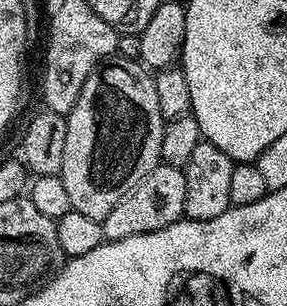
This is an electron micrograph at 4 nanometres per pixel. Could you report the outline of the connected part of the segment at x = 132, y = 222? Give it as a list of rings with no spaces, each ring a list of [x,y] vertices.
[[[158,163],[150,173],[108,214],[102,221],[102,235],[106,240],[123,240],[132,238],[136,234],[148,234],[156,230],[164,230],[164,226],[172,226],[177,220],[183,219],[184,216],[184,174],[181,168],[168,166],[167,164]]]

